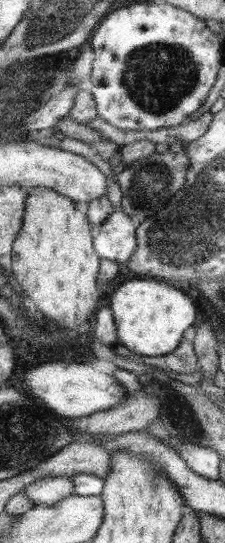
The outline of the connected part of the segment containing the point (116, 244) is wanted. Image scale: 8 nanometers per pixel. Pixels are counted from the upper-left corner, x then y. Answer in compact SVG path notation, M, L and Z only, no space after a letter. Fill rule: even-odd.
M123 208L117 209L95 234L96 249L101 258L114 260L124 267L139 248L138 228Z

